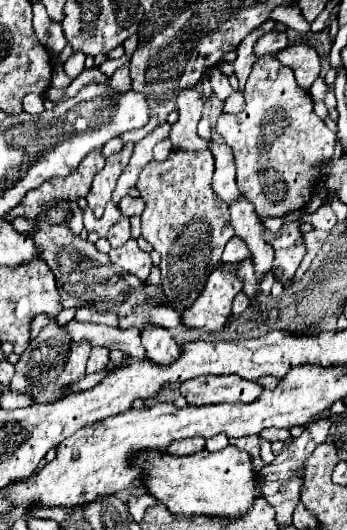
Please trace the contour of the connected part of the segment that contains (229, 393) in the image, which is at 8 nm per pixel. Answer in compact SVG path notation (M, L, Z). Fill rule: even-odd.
M236 375L222 377L196 377L180 385L180 393L190 405L208 405L208 403L252 403L262 395L264 387L240 379Z

